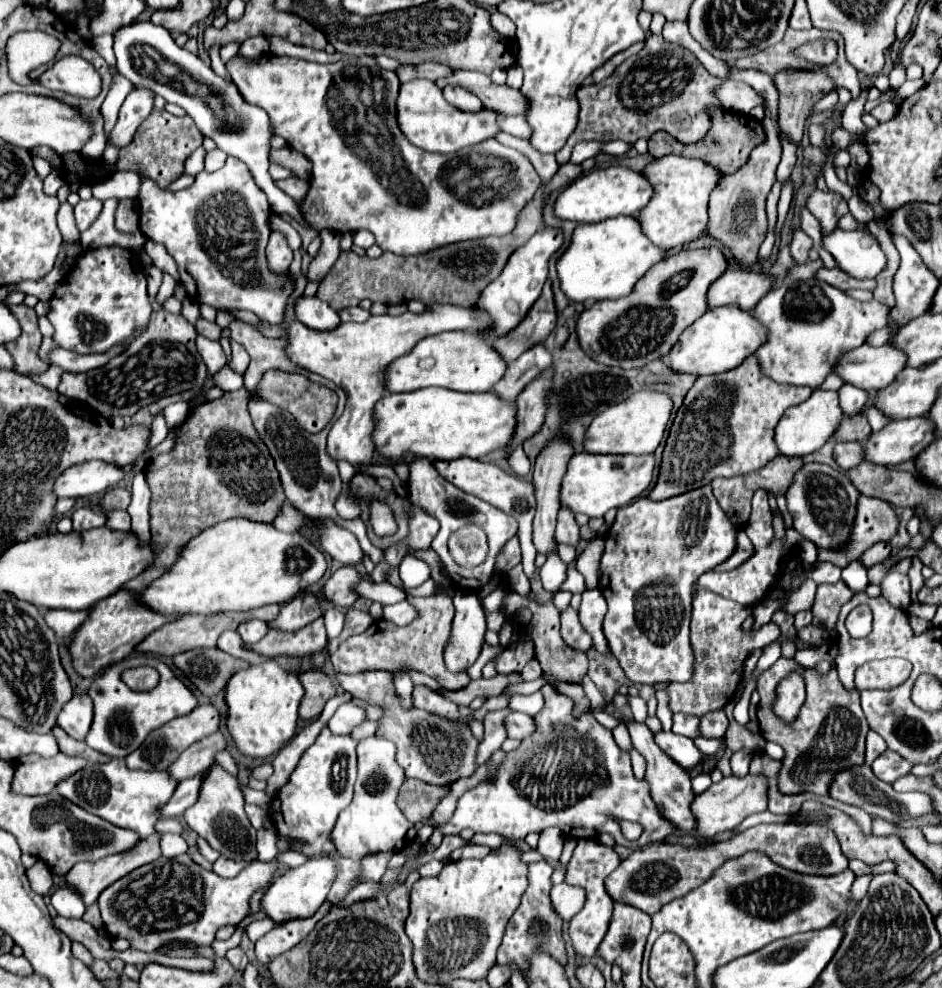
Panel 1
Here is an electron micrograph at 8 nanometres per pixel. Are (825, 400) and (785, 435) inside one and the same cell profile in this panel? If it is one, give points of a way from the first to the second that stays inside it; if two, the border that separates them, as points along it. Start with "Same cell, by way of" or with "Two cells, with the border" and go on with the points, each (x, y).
Same cell, by way of (809, 425)

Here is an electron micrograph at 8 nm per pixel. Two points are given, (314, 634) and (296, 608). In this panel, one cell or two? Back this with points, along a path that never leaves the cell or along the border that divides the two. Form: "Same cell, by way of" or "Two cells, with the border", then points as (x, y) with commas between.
Two cells, with the border (270, 630), (292, 633), (293, 631), (298, 631), (301, 630), (303, 627), (309, 626), (313, 621), (315, 621), (315, 619), (322, 617)

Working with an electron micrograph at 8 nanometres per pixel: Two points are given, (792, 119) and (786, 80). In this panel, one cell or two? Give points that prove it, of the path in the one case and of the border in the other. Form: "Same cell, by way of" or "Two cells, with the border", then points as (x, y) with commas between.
Same cell, by way of (800, 98)

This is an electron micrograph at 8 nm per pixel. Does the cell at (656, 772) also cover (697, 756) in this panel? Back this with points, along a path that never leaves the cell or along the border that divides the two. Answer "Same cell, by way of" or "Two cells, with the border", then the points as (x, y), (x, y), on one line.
Two cells, with the border (654, 734), (654, 742), (675, 763), (678, 763), (686, 770), (690, 770)

